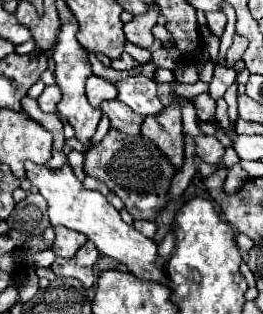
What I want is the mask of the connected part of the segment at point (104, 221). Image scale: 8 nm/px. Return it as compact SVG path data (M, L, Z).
M27 164L27 178L35 188L39 188L39 194L47 200L49 220L53 226L65 226L85 234L101 254L119 260L129 268L131 274L167 284L167 278L161 270L163 264L157 262L157 244L145 238L133 226L125 224L119 212L107 202L107 198L103 198L99 192L87 190L83 182L73 174L73 168L69 164L57 170L51 170L45 165Z

